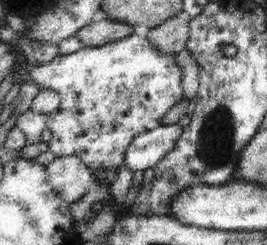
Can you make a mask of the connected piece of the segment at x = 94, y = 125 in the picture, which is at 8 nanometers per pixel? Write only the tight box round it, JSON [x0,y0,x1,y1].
[27,33,186,174]

